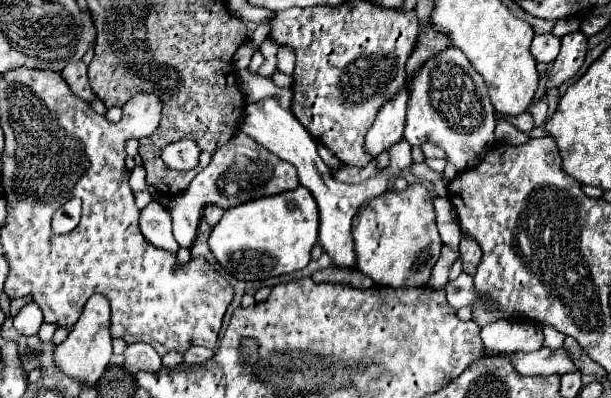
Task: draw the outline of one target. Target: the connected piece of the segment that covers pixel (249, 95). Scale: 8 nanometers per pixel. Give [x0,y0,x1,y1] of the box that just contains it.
[237,68,291,110]

